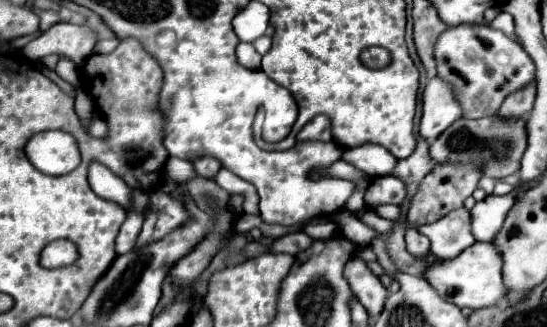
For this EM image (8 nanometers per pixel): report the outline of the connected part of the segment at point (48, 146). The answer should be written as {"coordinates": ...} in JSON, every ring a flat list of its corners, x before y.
{"coordinates":[[64,131,37,133,25,147,29,161,43,173,65,175,81,163,81,153,73,135]]}

